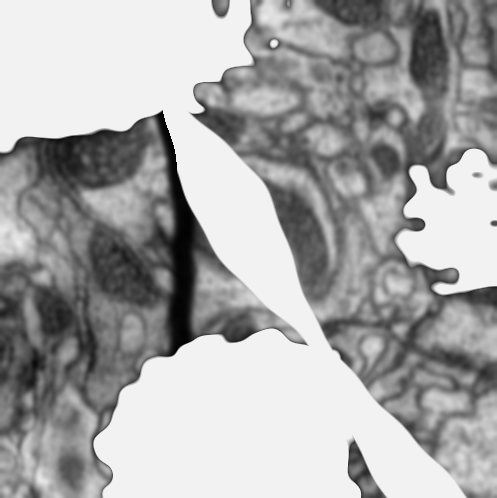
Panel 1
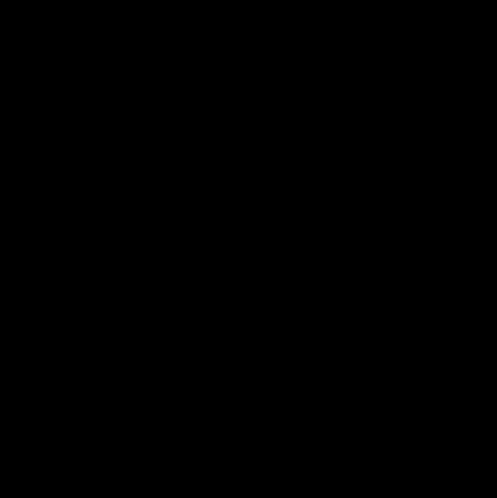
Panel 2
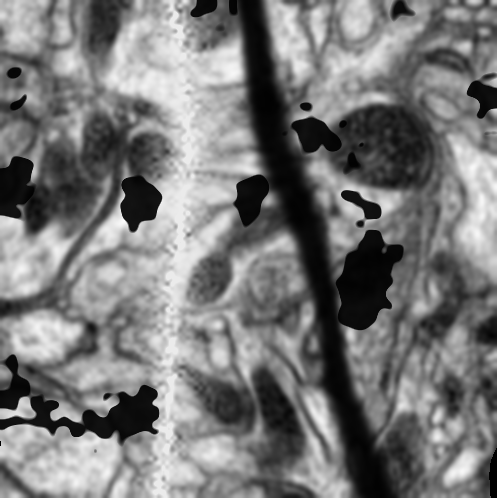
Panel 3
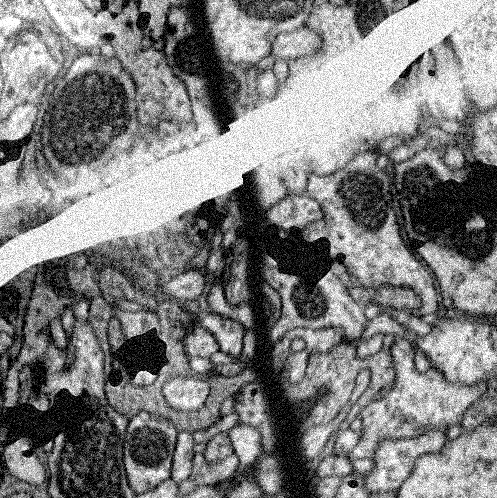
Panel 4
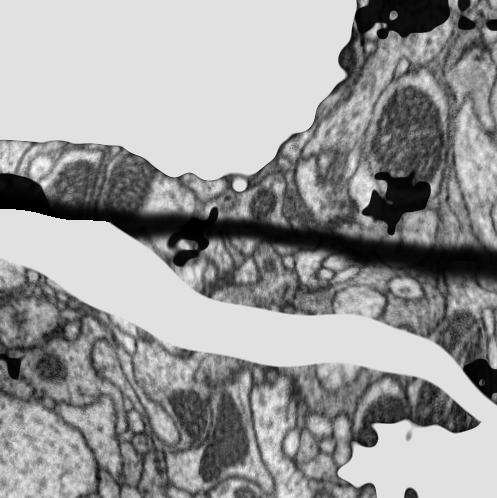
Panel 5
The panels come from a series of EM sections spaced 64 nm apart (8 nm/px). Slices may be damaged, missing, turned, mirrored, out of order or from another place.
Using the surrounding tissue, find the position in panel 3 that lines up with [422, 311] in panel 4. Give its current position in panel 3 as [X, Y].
[76, 294]

